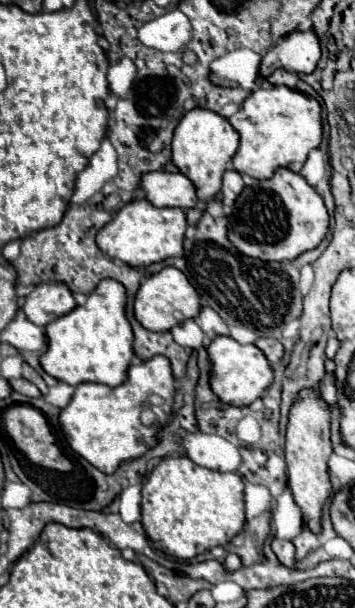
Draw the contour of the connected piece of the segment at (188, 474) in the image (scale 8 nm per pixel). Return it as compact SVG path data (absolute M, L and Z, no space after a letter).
M187 456L163 458L143 484L143 528L157 550L189 560L227 544L245 524L243 478L237 472L215 472L193 464Z

